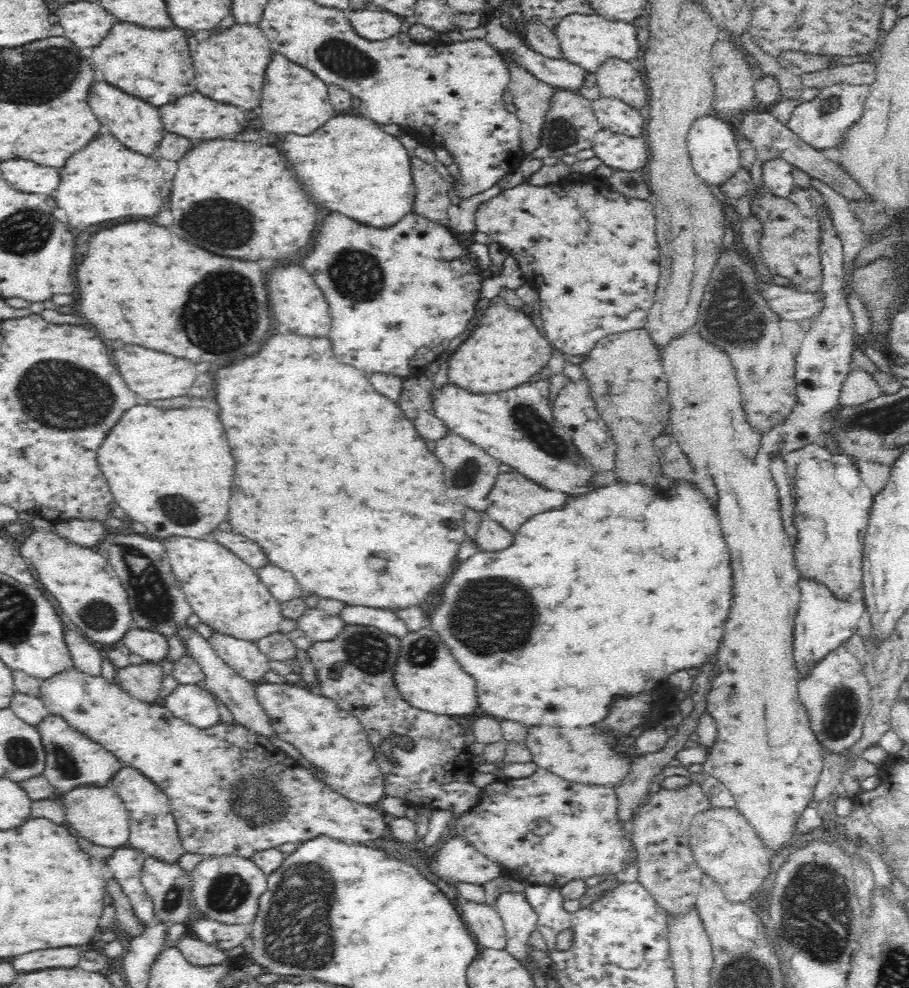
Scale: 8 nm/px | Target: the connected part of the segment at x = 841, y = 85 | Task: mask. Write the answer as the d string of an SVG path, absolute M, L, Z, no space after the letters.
M838 81L822 88L816 97L794 107L787 122L789 129L815 149L829 152L837 143L841 132L858 120L870 87L868 83L850 84L846 81Z

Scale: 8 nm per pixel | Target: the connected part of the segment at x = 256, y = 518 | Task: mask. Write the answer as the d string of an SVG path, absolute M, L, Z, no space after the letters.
M296 334L272 336L254 356L244 358L234 366L218 370L216 394L218 394L218 404L220 404L220 420L230 440L232 456L236 460L234 492L230 500L228 522L234 532L254 540L264 550L270 564L292 572L291 575L296 578L296 582L305 595L314 594L319 598L332 598L332 600L342 602L345 606L364 606L396 611L424 604L432 592L436 592L448 582L458 566L458 550L468 536L462 528L464 510L458 512L454 504L446 504L442 462L426 448L424 440L416 434L416 430L404 418L404 412L398 407L396 401L378 395L363 372L352 366L344 365L335 358L331 351L331 342L327 337L302 338Z

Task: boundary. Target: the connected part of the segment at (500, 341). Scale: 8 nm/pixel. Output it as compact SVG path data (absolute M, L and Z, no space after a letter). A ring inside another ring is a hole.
M492 299L490 305L482 310L486 312L484 320L450 360L448 380L466 384L466 388L472 388L473 393L504 392L522 382L528 382L530 376L546 368L548 360L554 356L554 347L524 314L530 312L528 309L516 310L506 302Z

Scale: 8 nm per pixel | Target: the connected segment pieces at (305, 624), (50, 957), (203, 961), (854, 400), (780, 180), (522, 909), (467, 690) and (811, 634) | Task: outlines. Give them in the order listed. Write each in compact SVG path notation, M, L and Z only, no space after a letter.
M307 608L297 618L298 629L313 641L328 642L334 640L345 627L339 615L328 615L322 609Z
M52 948L40 952L28 952L24 956L17 956L12 960L12 968L20 972L36 972L46 968L72 968L78 964L81 950L78 948Z
M180 938L175 948L190 964L196 966L226 964L231 960L225 951L194 938Z
M851 369L843 382L839 406L858 406L881 396L880 386L870 374L860 369Z
M781 158L768 160L762 164L762 180L772 195L786 199L793 194L795 183L792 177L793 165Z
M500 892L492 908L500 915L506 929L507 945L504 948L532 970L532 964L528 962L531 953L528 945L529 937L537 928L538 913L529 904L526 893Z
M423 626L402 638L402 656L398 658L398 668L394 676L394 682L398 682L402 697L410 705L435 715L460 716L479 711L476 708L476 680L462 670L460 662L452 656L448 644L442 642L438 632L434 630L430 626Z
M800 579L799 603L794 617L793 626L793 659L795 670L799 679L808 679L812 674L812 668L828 656L835 648L838 648L846 639L854 636L860 630L860 622L863 613L862 600L854 596L848 602L835 600L825 586L821 586L813 580Z

